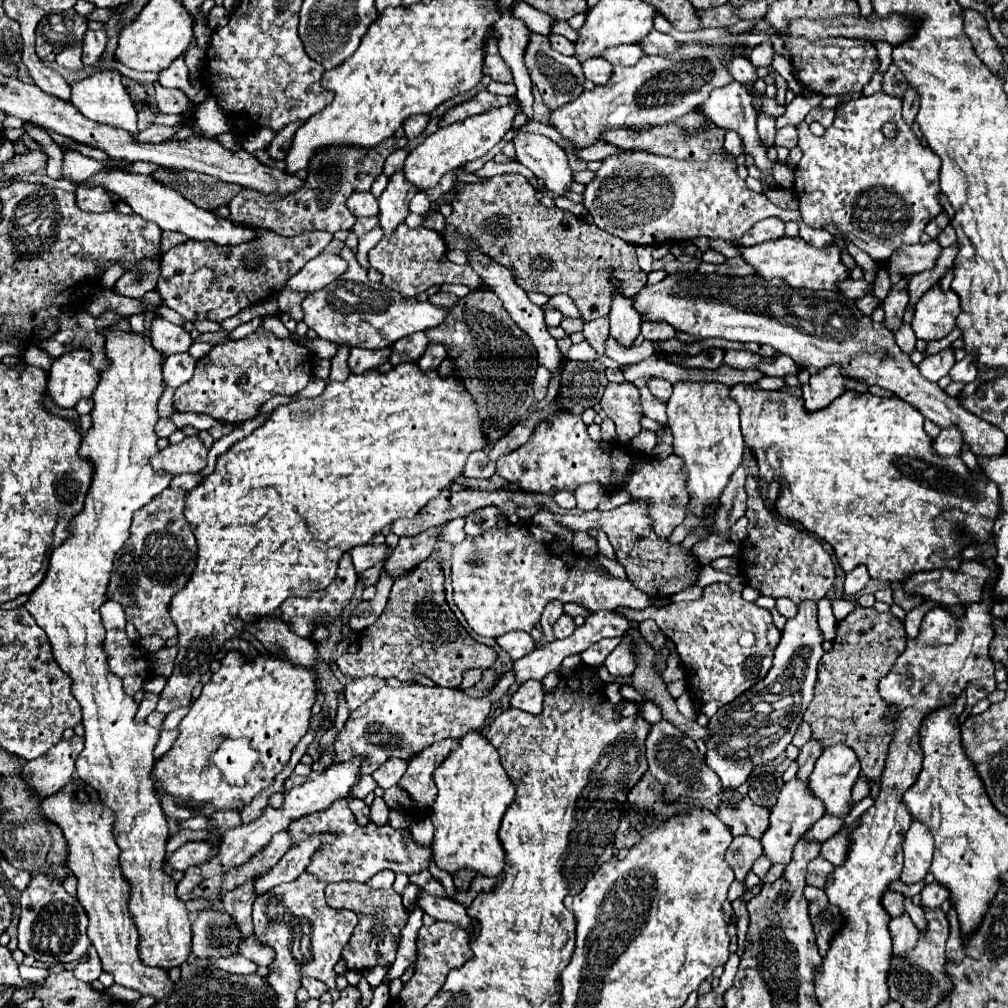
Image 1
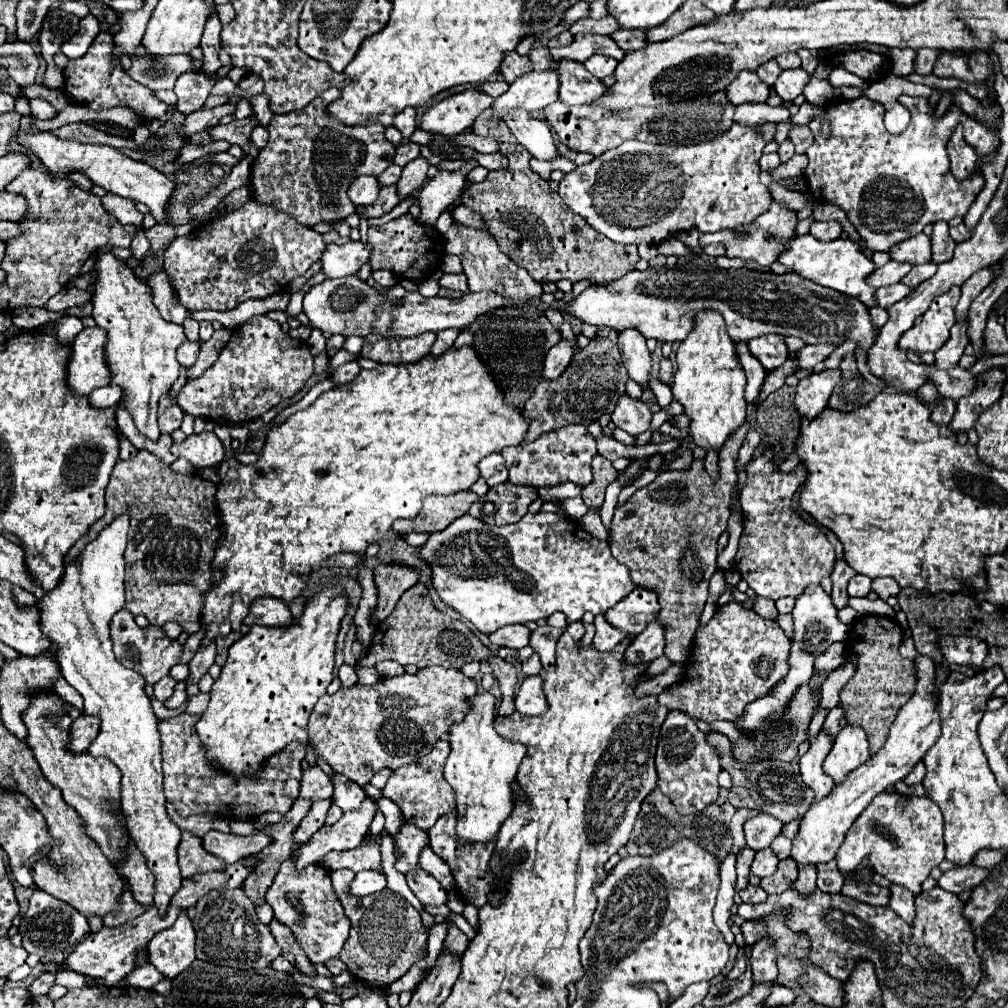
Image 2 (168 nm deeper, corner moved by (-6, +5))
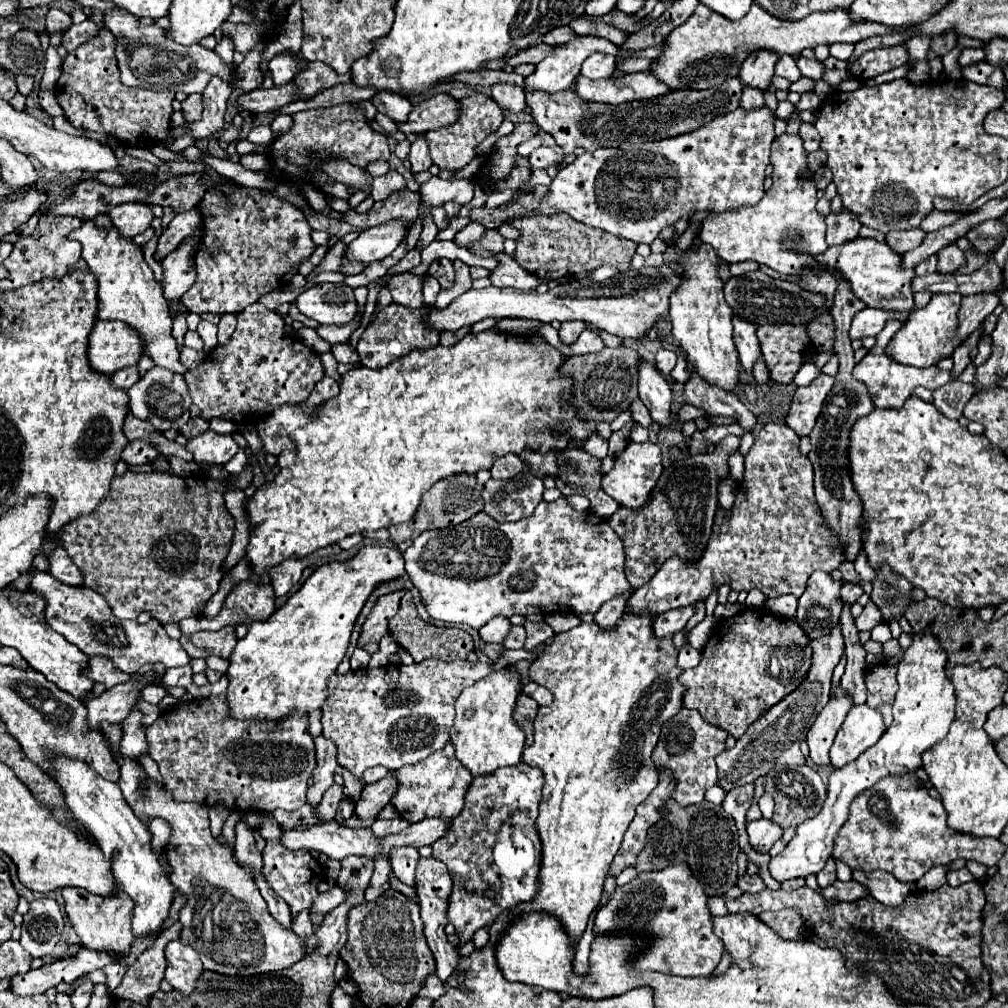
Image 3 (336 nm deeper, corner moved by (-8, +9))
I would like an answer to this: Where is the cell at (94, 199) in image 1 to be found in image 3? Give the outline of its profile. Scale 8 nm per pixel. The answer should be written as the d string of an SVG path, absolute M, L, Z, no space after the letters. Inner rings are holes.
M119 204L109 212L109 218L123 236L137 236L151 226L153 212L145 204Z

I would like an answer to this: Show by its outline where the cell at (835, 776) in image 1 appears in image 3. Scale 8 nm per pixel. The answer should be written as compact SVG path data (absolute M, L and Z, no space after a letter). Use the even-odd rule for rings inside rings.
M867 704L853 706L831 746L831 764L835 768L843 768L845 764L857 760L869 746L877 744L883 730L885 724L881 712Z

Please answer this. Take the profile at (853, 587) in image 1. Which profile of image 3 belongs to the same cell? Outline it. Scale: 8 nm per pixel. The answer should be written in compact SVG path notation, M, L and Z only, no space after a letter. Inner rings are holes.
M843 584L843 588L841 588L841 600L847 604L855 604L861 594L863 594L863 590L857 584Z

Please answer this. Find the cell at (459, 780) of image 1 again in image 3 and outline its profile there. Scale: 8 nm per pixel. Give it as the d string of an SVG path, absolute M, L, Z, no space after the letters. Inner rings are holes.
M503 668L491 672L477 684L465 688L457 698L457 716L455 724L449 730L451 742L455 744L455 756L471 770L473 776L491 774L501 766L515 766L521 762L523 746L525 746L525 732L513 718L513 710L517 706L517 696L521 692L521 676L511 670Z

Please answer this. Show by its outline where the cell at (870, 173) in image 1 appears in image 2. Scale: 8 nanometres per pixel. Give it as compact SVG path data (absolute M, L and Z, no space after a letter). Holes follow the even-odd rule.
M903 94L899 102L909 108L911 122L907 130L897 136L889 134L883 126L883 104L863 96L827 106L831 136L821 134L817 120L809 122L815 140L805 152L809 158L803 174L807 192L815 200L825 200L843 208L871 252L889 252L893 244L921 234L927 224L965 216L983 188L981 172L975 172L971 180L959 182L949 170L945 142L955 126L951 116L961 116L965 138L979 154L993 152L999 146L993 132L969 120L957 106L951 106L945 118L933 120L927 98Z

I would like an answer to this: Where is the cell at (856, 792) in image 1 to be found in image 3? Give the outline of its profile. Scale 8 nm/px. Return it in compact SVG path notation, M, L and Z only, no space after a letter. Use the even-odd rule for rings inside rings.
M915 632L911 646L905 650L903 660L897 666L899 690L893 702L893 724L875 746L859 756L859 760L835 770L829 776L827 800L821 812L805 820L785 850L769 862L769 874L777 882L817 874L833 852L833 840L849 816L849 804L853 798L871 788L883 776L915 772L921 766L921 754L947 736L955 718L955 690L945 674L945 664L947 654L939 648L939 640L935 640L929 632Z

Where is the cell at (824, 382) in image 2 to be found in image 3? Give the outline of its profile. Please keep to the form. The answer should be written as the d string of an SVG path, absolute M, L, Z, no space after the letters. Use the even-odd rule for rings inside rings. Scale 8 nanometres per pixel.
M821 374L815 378L809 386L797 388L789 414L785 418L787 426L795 430L797 436L807 436L811 428L815 426L815 420L823 408L823 400L827 398L827 392L833 388L833 378Z

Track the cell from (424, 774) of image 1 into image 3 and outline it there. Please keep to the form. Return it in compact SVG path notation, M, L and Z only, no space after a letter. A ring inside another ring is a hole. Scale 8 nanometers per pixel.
M451 742L443 750L427 756L425 760L397 770L395 776L397 776L399 788L391 804L395 806L399 816L409 822L419 822L419 820L433 818L433 816L437 818L439 816L447 816L447 818L459 816L459 812L463 810L467 788L471 786L471 780L473 780L471 772L467 772L467 768L463 768L463 764L455 760L455 746Z

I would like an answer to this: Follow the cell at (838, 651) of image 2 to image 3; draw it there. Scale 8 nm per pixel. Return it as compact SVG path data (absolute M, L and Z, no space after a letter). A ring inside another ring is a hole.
M839 624L827 636L811 640L811 648L813 648L813 664L811 664L809 676L803 680L803 684L795 692L791 692L787 698L783 698L779 704L775 704L769 712L765 712L757 722L753 722L749 726L749 730L737 740L735 748L725 750L715 758L717 772L719 772L717 784L725 792L731 792L737 786L755 782L759 776L767 774L775 766L805 764L799 744L801 744L801 740L805 740L817 714L829 702L831 676L843 656L843 634L841 634Z

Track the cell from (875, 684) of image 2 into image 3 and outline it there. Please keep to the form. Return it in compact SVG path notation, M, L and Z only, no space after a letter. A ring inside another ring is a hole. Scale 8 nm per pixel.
M879 664L879 666L871 668L865 676L869 698L875 698L875 700L867 700L867 704L883 714L887 726L891 726L891 720L893 720L891 718L891 706L893 706L893 700L897 694L895 674L897 674L895 666L889 668L889 666Z

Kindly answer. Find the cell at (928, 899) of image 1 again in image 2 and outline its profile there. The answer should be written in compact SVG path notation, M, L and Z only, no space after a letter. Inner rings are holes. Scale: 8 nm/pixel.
M969 864L963 868L953 868L949 872L943 872L941 878L937 880L937 886L943 890L949 890L953 894L959 894L963 890L971 890L971 888L979 886L989 876L991 876L989 868L977 868L977 866Z

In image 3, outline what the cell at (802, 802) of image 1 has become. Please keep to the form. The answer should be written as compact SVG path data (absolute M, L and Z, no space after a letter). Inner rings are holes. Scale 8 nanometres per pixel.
M837 686L831 694L831 700L827 702L827 706L819 712L817 720L813 722L809 734L807 734L807 744L809 744L809 758L817 764L817 766L829 766L829 748L833 746L835 734L841 728L849 708L853 706L851 696L847 696L847 692L843 692L841 686Z

